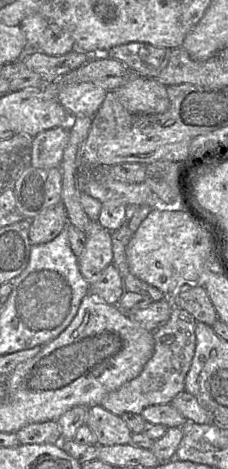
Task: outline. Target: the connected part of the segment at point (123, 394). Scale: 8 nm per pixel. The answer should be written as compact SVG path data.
M173 308L168 321L153 332L154 351L142 372L118 389L108 393L100 405L121 416L125 412L141 414L148 406L170 404L179 393L185 391L185 377L195 352L196 320L187 311Z

